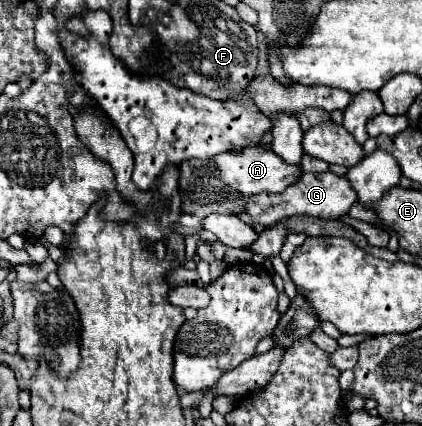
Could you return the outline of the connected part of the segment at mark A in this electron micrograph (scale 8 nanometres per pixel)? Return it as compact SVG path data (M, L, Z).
M260 144L244 146L240 150L226 150L218 156L214 156L212 162L218 172L218 178L226 186L240 192L242 196L252 196L252 194L260 194L260 192L282 192L286 186L296 182L296 178L300 178L300 174L302 174L300 166L288 166L278 154L272 154L272 150L268 150Z

